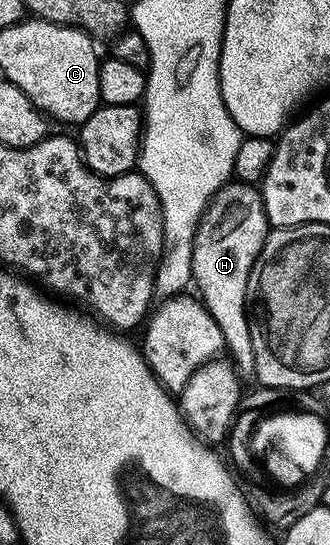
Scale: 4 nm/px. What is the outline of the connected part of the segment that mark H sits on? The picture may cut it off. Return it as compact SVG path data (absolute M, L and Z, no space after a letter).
M232 180L209 202L192 241L192 282L200 289L200 301L222 332L227 353L232 353L231 361L244 376L252 376L256 372L246 309L248 281L254 264L260 261L260 253L269 233L263 193L255 185Z

